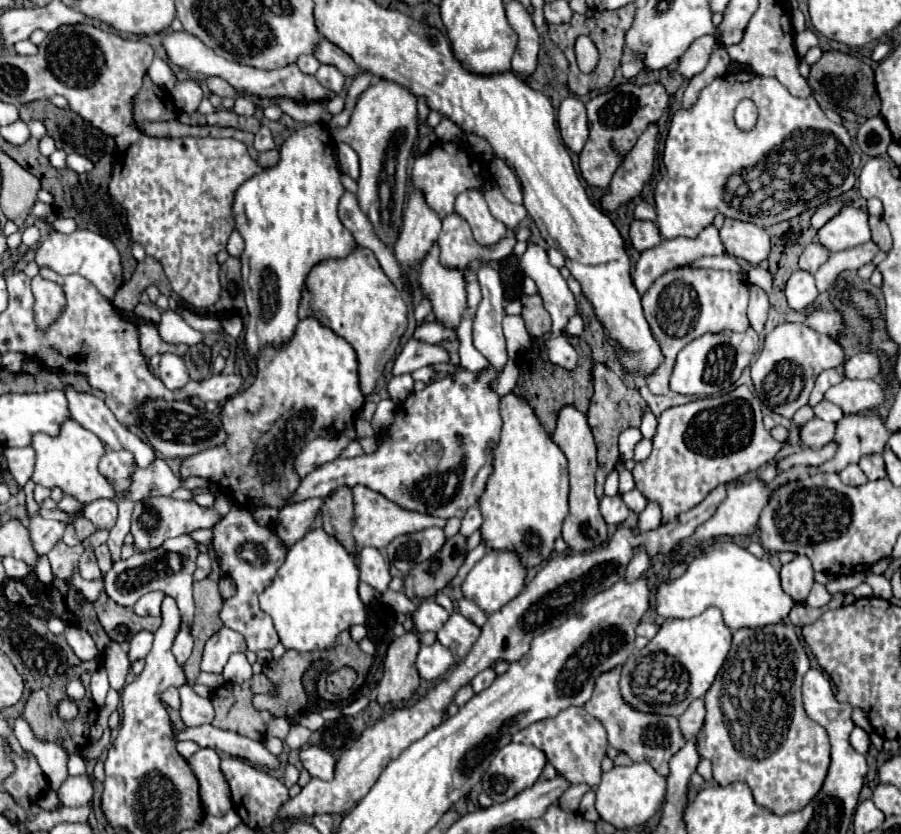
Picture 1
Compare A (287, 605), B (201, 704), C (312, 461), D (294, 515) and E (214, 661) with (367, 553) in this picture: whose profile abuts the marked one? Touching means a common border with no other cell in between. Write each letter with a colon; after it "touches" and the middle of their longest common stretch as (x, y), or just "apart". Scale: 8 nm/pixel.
A: touches (357, 568)
B: apart
C: apart
D: apart
E: apart

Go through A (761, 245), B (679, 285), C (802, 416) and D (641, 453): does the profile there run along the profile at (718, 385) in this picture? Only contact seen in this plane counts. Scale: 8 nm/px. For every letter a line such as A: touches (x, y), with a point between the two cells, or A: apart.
A: apart
B: touches (693, 340)
C: apart
D: apart

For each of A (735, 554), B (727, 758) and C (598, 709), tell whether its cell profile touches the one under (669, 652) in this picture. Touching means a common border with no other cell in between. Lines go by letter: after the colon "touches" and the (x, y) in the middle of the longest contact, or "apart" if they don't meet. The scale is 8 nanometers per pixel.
A: touches (701, 613)
B: touches (721, 665)
C: touches (635, 709)

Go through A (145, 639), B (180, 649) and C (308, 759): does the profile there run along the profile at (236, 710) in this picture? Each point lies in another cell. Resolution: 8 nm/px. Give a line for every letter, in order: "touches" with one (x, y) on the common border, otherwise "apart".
A: apart
B: apart
C: apart

